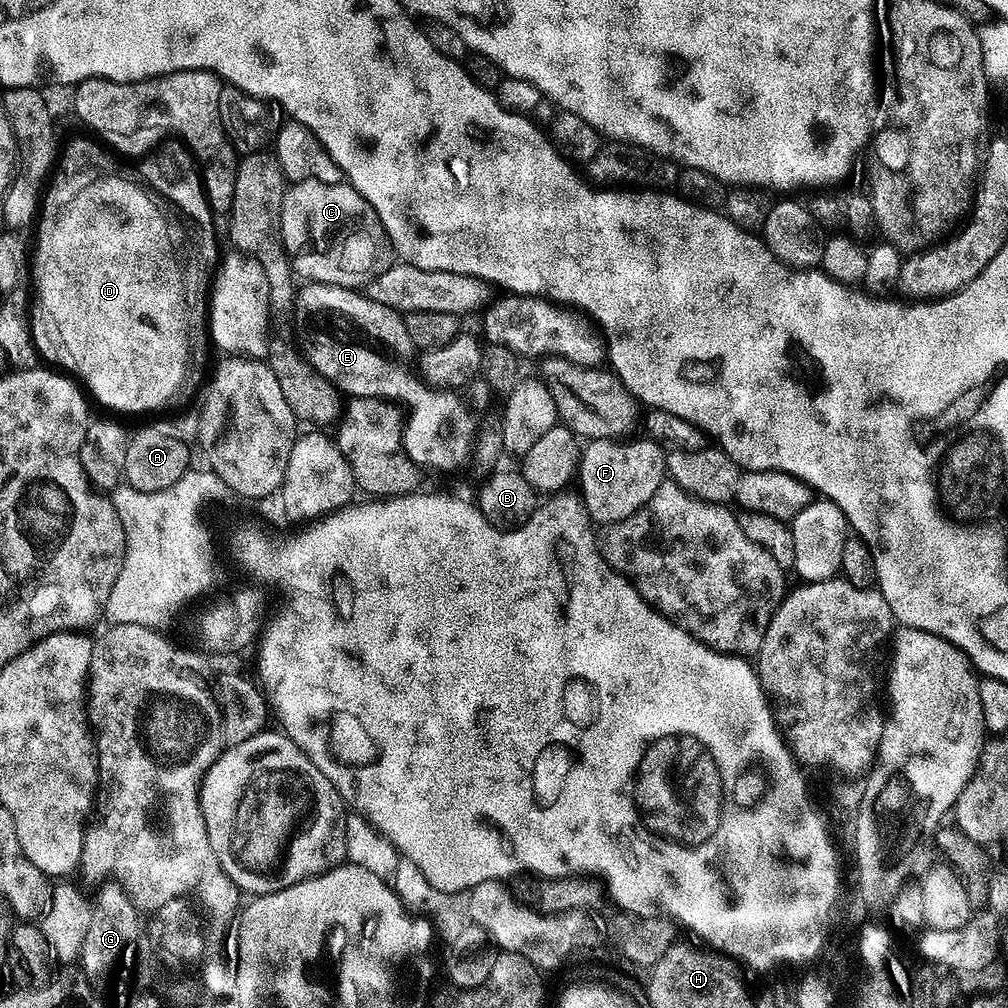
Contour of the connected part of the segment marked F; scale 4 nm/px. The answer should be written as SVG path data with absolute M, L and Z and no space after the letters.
M651 438L643 439L628 442L633 444L620 440L589 440L583 445L578 469L578 492L588 517L597 525L617 524L630 518L630 514L654 498L654 490L658 490L660 483L666 479L665 449Z

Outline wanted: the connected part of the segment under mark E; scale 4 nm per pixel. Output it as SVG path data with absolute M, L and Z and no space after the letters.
M308 282L297 291L291 316L304 359L345 397L369 396L404 405L414 403L426 392L413 368L414 345L404 325L404 316L390 306L374 302L355 288Z

